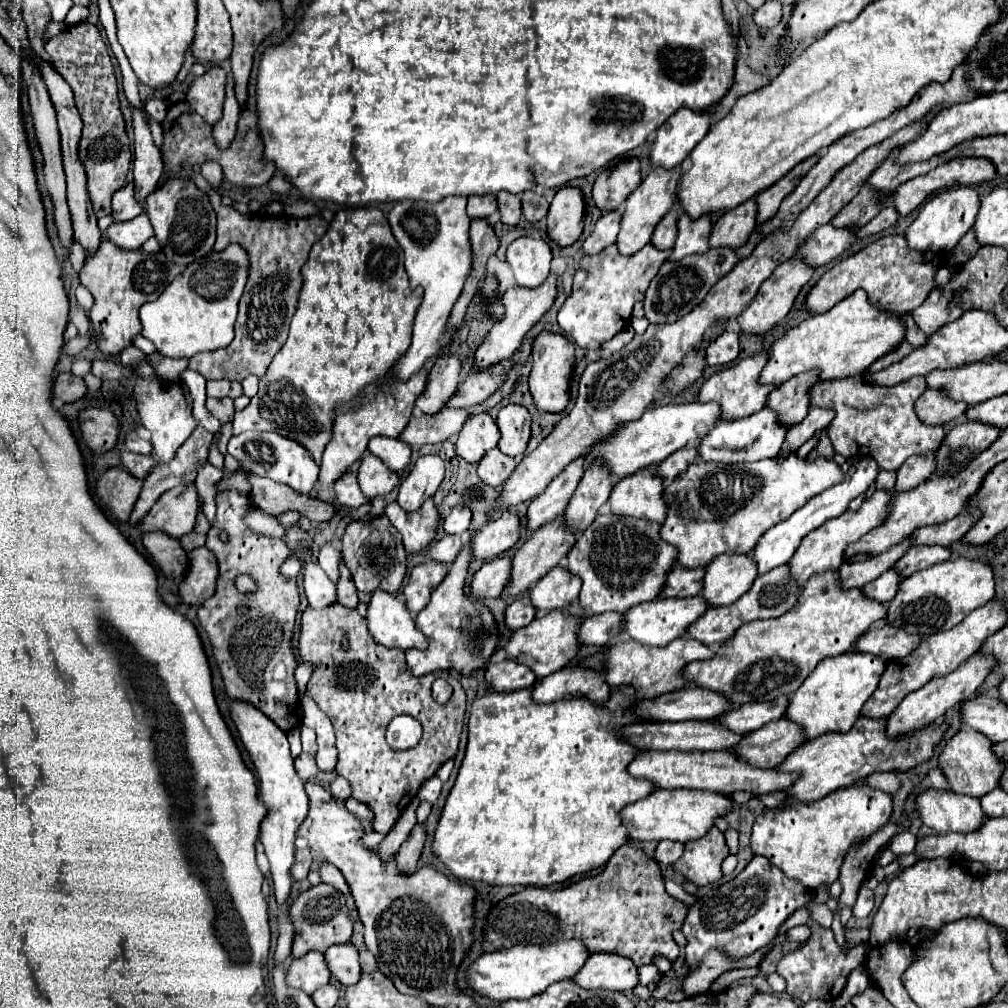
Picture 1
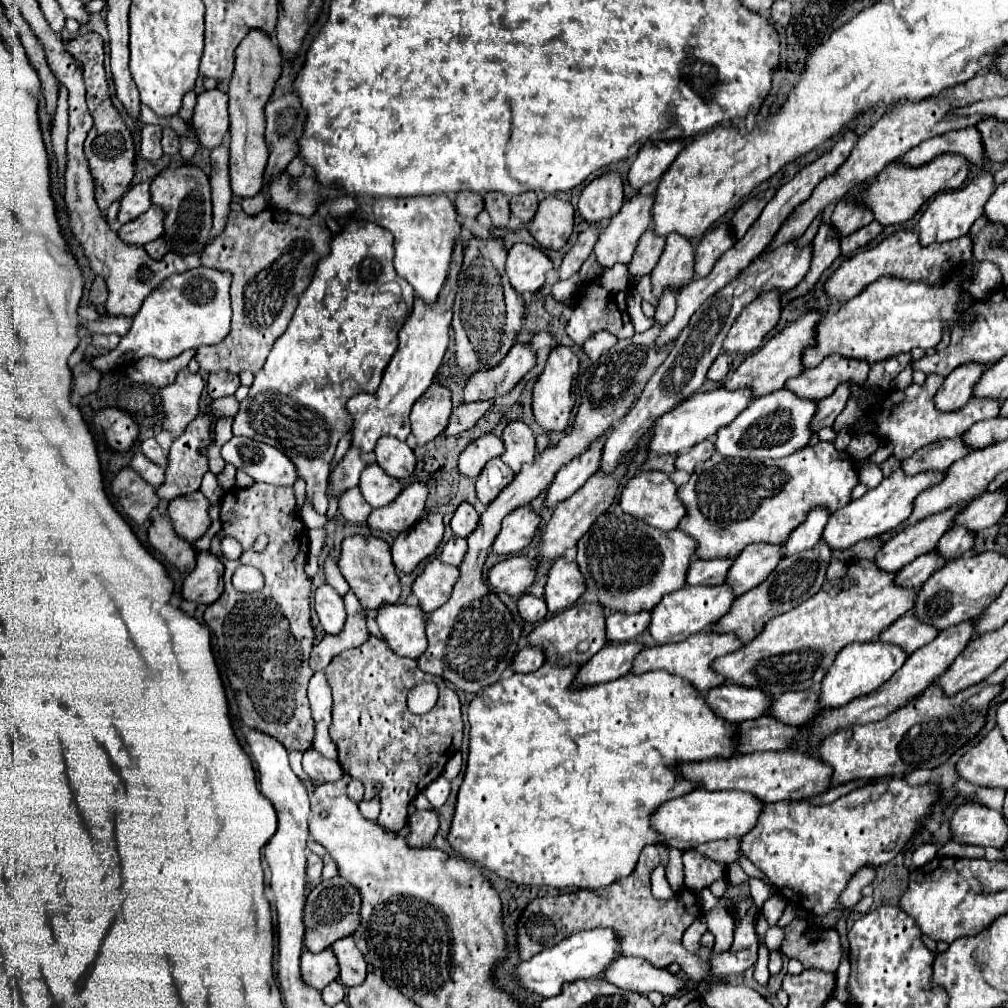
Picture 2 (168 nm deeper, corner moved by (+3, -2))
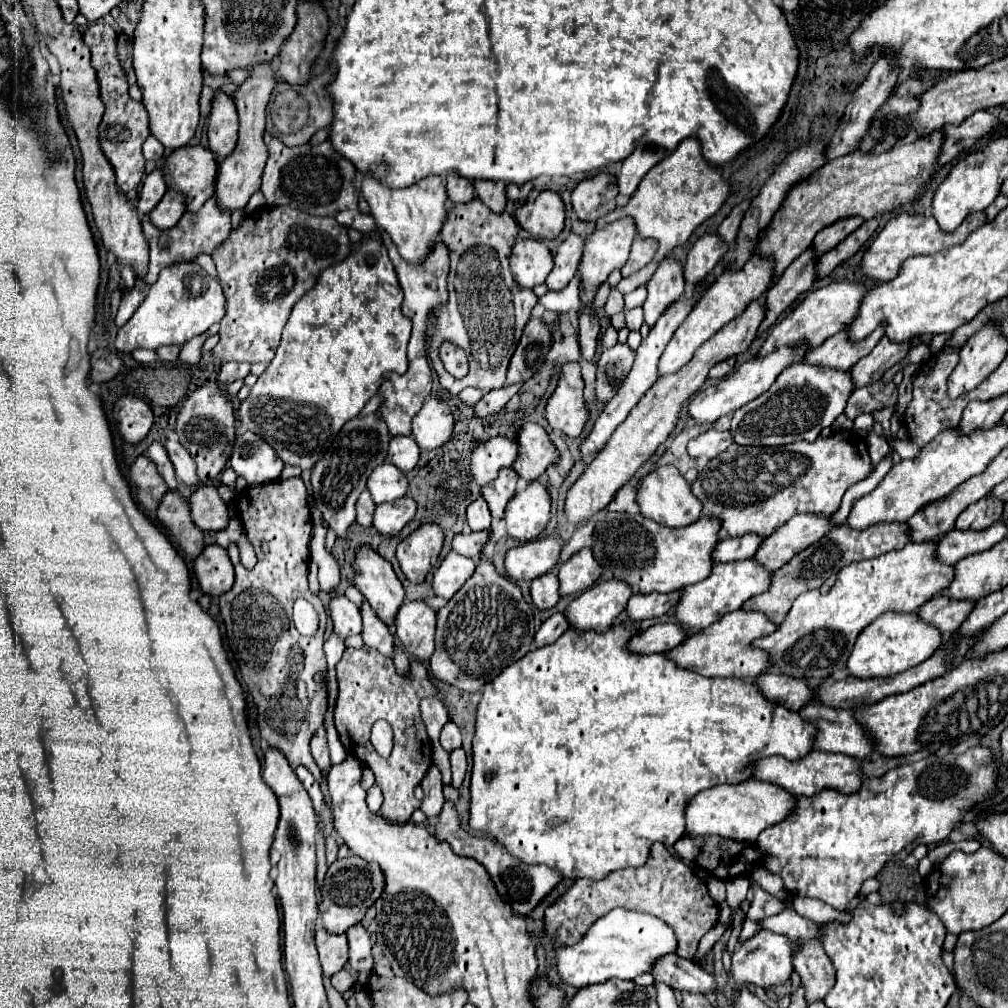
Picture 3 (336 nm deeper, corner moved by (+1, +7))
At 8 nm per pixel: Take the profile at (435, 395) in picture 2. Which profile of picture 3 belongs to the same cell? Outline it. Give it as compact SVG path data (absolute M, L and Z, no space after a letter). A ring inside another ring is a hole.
M428 397L412 423L412 437L424 451L434 451L452 439L454 417L450 407L434 397Z

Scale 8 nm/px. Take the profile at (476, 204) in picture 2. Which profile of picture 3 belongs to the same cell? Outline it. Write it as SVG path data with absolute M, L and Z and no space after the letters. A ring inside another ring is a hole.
M450 171L446 175L446 191L452 203L466 203L474 197L474 185L470 179L458 175L456 171Z

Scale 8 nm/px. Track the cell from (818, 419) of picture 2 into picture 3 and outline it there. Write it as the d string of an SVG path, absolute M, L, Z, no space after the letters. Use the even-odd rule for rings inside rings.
M884 335L880 343L872 349L872 353L852 367L854 385L864 387L868 383L876 383L890 367L894 367L908 355L910 347L912 347L912 339L906 343L894 343Z

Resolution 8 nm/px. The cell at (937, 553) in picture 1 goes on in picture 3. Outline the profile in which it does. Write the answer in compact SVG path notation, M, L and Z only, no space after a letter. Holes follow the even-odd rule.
M986 495L982 501L976 501L966 511L960 513L960 517L956 519L956 529L982 531L984 527L990 527L992 523L996 523L1002 517L1002 511L1004 511L1004 501L1000 501L998 497Z

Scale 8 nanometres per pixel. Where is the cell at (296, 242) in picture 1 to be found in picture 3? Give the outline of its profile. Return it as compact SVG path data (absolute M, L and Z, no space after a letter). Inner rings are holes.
M264 207L256 211L256 215L246 217L242 225L230 233L226 243L212 253L226 297L226 315L220 321L220 341L214 347L214 355L222 361L270 363L278 349L282 327L296 301L316 285L320 271L344 261L348 255L350 239L346 227L332 217L312 217L294 207Z

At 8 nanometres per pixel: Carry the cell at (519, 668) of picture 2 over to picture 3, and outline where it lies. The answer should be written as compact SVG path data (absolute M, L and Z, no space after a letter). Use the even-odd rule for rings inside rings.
M554 613L554 615L550 615L544 623L542 623L542 627L540 627L540 631L536 633L536 645L538 647L544 647L544 645L550 645L550 643L554 643L564 631L568 631L570 629L570 623L568 623L568 619L564 617L564 613Z

